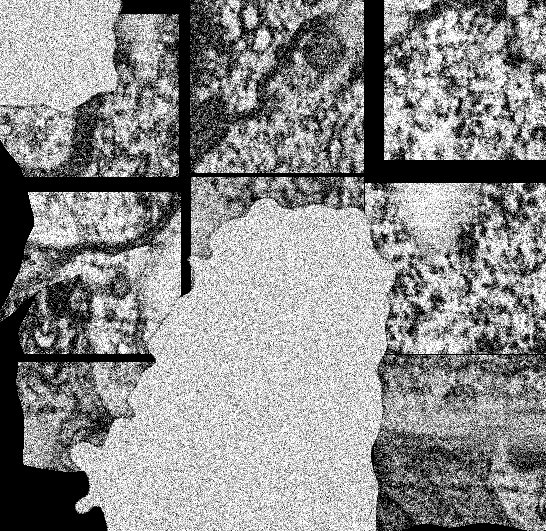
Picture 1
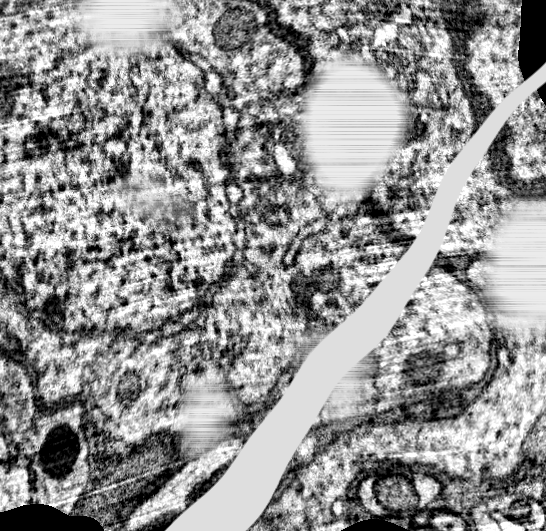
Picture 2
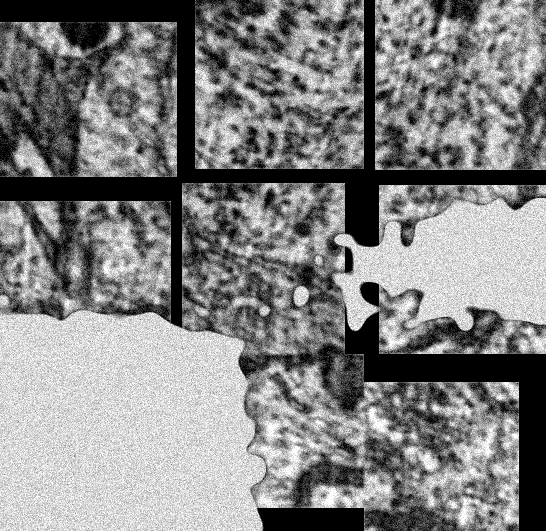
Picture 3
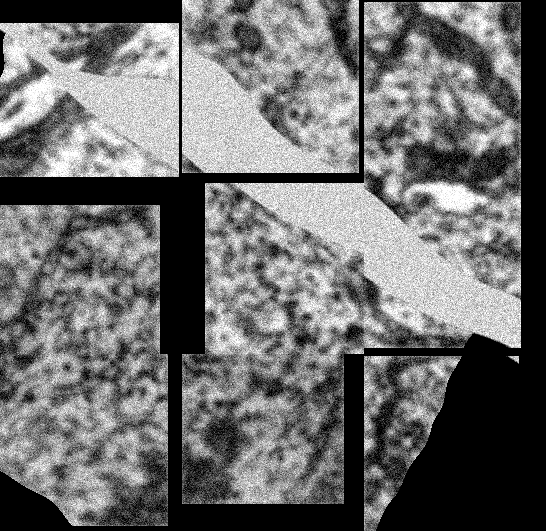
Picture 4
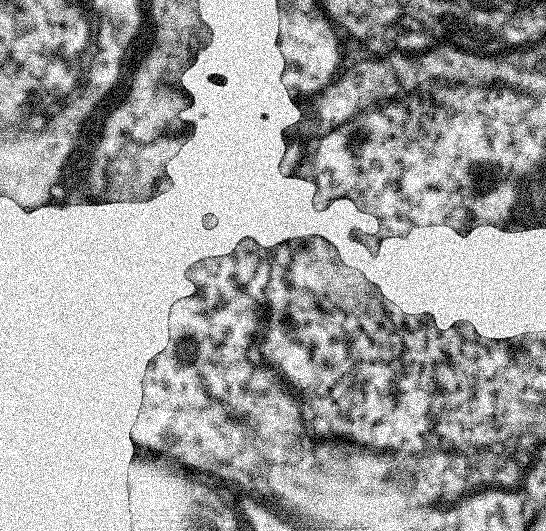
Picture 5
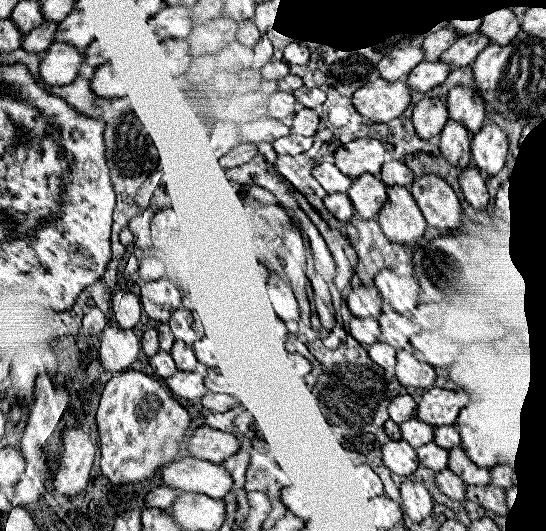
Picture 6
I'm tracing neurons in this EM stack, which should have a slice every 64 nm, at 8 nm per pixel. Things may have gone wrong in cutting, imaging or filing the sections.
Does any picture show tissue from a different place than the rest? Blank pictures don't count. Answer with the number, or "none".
6

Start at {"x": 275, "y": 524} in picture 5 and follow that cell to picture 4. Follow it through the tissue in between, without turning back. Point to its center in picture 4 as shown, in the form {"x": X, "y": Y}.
{"x": 31, "y": 102}

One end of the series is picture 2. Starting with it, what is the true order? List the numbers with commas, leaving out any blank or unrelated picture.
2, 3, 1, 4, 5

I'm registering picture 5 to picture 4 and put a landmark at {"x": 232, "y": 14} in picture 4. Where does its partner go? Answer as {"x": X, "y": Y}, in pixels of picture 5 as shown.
{"x": 176, "y": 374}

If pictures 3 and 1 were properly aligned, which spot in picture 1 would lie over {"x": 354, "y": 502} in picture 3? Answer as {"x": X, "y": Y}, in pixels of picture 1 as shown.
{"x": 48, "y": 123}

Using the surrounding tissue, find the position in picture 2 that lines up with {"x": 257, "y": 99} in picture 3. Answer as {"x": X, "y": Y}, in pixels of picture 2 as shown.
{"x": 122, "y": 276}

